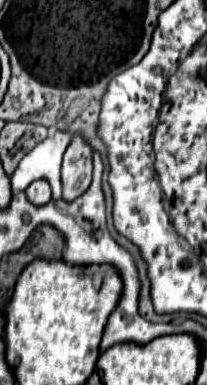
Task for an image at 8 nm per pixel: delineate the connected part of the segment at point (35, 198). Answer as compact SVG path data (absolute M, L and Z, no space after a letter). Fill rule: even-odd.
M34 181L26 189L26 199L32 205L46 205L50 201L50 185L46 181Z

